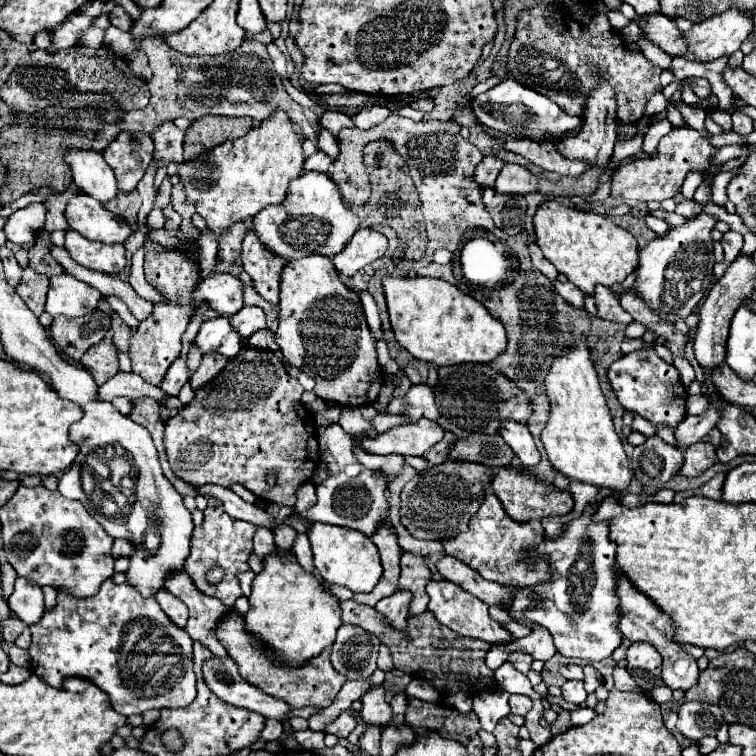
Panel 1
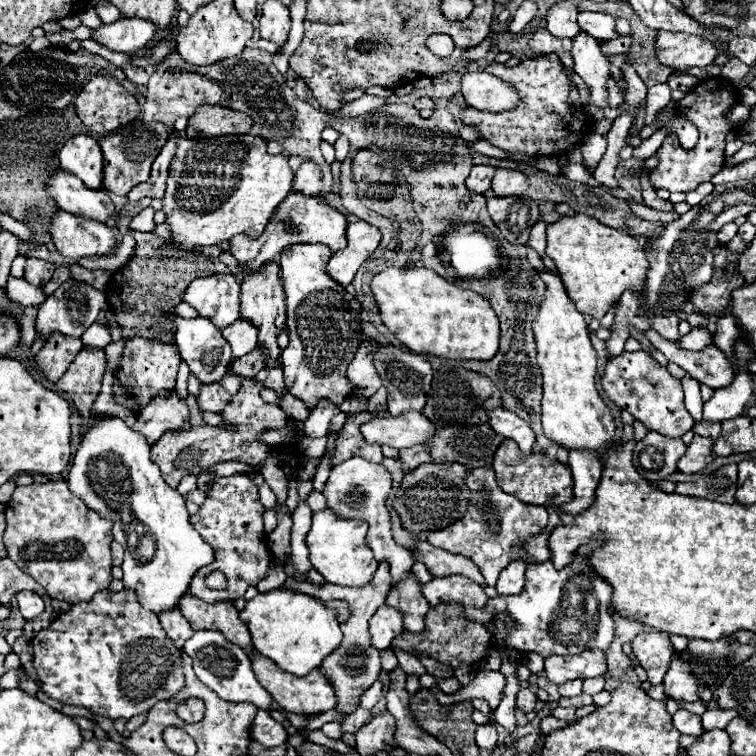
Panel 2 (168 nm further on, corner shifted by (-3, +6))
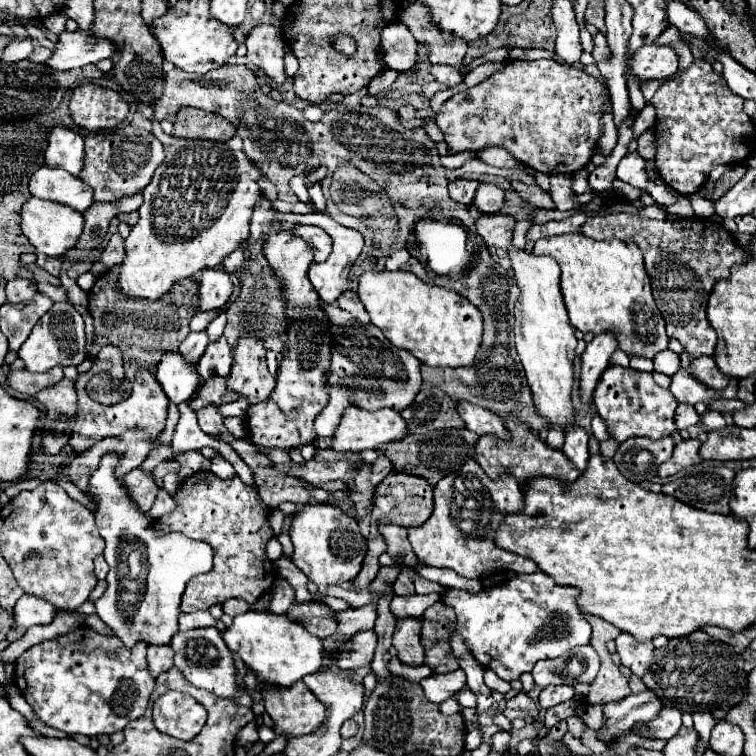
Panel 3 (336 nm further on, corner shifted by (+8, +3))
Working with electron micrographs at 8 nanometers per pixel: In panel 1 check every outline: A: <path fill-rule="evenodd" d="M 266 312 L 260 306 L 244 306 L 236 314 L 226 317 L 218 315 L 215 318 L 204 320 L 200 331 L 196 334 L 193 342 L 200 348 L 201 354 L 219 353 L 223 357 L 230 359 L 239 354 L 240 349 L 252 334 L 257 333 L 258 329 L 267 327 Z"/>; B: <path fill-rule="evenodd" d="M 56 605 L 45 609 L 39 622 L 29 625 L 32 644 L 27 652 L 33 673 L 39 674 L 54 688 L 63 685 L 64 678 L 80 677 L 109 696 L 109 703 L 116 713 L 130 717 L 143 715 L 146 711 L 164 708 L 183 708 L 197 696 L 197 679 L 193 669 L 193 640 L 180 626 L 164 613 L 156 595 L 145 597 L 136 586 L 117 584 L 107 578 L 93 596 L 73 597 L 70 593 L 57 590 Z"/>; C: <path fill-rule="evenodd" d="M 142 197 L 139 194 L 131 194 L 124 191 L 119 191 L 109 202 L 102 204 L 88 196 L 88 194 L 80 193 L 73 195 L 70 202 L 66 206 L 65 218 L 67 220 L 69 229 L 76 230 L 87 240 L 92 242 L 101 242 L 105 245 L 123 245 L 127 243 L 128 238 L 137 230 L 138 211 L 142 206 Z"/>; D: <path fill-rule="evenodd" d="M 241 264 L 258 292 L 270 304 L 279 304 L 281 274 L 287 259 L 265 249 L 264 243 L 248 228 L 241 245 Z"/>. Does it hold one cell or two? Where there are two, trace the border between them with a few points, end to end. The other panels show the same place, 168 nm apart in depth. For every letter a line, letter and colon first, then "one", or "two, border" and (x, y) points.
A: two, border (229, 317), (229, 323), (245, 342)
B: one
C: two, border (102, 205), (122, 217), (135, 230)
D: one

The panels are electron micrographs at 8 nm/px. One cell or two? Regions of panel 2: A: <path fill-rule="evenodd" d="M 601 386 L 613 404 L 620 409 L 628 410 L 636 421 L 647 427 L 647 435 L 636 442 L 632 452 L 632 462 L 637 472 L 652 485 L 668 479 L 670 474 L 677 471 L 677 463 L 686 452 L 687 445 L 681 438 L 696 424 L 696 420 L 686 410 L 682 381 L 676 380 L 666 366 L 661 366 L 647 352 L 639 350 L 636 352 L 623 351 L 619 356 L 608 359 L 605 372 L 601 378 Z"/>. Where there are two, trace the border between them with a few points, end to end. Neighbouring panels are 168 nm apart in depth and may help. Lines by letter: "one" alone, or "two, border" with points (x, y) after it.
A: two, border (648, 431), (658, 431), (669, 437), (680, 438)

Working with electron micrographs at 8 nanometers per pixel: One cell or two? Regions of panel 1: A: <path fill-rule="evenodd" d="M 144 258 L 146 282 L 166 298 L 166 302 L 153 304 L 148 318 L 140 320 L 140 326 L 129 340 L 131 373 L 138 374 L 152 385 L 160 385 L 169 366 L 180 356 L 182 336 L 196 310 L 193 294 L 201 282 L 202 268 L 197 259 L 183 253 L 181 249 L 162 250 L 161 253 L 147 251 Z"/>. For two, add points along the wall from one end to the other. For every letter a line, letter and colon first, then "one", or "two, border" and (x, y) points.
A: one

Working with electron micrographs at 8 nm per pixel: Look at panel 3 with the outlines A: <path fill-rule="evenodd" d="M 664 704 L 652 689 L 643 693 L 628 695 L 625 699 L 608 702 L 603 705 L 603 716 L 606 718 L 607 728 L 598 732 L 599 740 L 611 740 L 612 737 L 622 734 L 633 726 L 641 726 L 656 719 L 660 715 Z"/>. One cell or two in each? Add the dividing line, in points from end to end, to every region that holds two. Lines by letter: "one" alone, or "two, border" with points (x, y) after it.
A: one

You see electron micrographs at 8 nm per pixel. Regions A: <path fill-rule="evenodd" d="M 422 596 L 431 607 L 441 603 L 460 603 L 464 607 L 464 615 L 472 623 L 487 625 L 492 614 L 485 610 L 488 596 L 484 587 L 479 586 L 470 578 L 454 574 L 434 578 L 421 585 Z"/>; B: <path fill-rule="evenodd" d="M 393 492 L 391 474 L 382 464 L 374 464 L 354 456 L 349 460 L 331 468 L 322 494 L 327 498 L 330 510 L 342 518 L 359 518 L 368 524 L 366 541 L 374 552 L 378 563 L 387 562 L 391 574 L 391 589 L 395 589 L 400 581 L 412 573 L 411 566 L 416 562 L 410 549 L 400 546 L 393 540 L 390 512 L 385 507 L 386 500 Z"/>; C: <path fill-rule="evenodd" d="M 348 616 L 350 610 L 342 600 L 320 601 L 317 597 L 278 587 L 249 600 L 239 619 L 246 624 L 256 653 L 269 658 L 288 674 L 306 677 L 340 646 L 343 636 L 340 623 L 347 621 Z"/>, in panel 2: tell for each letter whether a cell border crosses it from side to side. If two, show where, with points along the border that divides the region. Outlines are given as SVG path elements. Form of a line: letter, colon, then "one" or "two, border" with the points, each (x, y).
A: one
B: one
C: two, border (321, 603), (331, 608), (335, 612), (335, 617), (340, 622)

